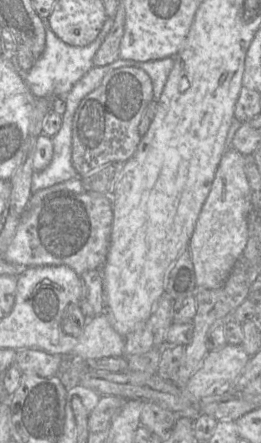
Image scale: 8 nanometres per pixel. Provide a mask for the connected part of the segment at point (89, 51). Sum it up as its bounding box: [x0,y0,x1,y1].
[18,17,114,99]

